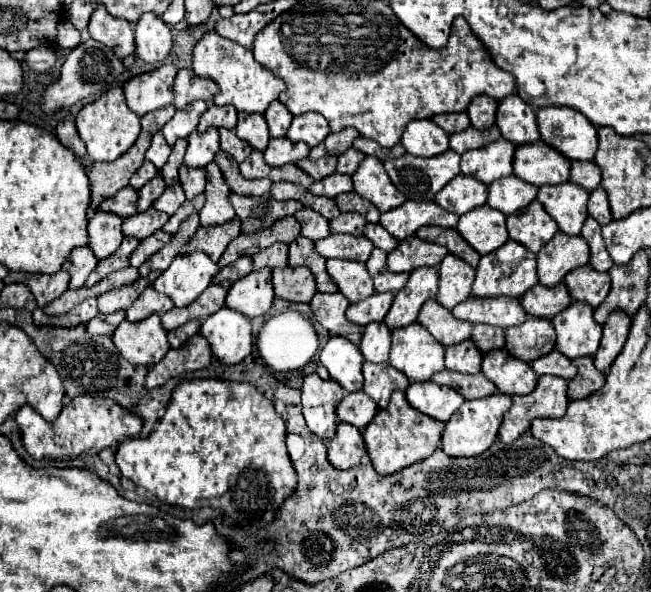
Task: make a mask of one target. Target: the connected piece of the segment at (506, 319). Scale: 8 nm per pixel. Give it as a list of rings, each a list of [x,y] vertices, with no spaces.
[[[470,297],[452,309],[452,313],[470,323],[488,323],[496,327],[512,327],[526,321],[524,307],[516,297]]]

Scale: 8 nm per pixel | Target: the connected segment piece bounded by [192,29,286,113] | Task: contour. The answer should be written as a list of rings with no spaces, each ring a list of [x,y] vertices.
[[[214,29],[206,31],[196,43],[192,53],[192,69],[196,71],[196,75],[208,77],[220,87],[220,93],[214,97],[214,105],[232,103],[238,111],[246,113],[264,113],[268,105],[278,99],[278,95],[286,89],[284,81],[264,69],[264,65],[254,59],[252,51],[244,49],[242,45],[236,45],[234,41],[226,41],[224,37],[216,35]]]

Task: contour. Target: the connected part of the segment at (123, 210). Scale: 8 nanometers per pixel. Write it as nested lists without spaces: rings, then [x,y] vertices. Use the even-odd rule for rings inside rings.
[[[126,185],[124,189],[120,189],[116,195],[108,197],[98,209],[100,211],[110,211],[120,215],[122,219],[130,217],[136,213],[136,201],[138,201],[138,191],[132,189],[130,185]]]

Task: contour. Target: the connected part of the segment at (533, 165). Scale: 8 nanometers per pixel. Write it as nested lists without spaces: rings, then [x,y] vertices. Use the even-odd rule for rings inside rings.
[[[544,141],[514,151],[514,175],[532,185],[558,185],[570,179],[570,161]]]

